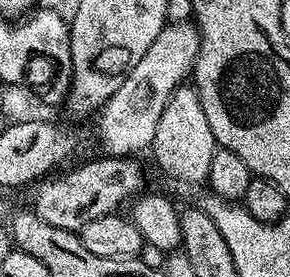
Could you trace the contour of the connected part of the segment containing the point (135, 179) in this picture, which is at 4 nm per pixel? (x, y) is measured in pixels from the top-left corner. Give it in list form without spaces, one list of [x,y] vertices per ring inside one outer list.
[[[101,155],[98,161],[77,165],[55,176],[46,176],[36,186],[38,189],[33,193],[32,212],[37,213],[43,223],[51,223],[51,227],[74,231],[80,231],[84,225],[91,223],[91,219],[99,219],[99,215],[118,212],[125,200],[128,202],[142,192],[141,184],[145,181],[140,163],[132,156]]]

